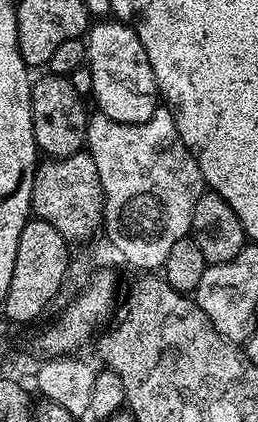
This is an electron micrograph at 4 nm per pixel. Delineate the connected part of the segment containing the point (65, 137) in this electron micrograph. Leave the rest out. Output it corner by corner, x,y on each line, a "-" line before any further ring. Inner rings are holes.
44,73
32,84
32,124
36,138
36,150
49,160
65,159
85,150
88,142
89,108
84,108
84,99
76,92
71,78

